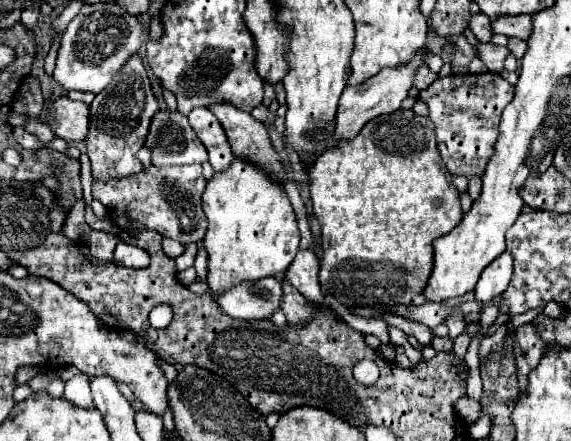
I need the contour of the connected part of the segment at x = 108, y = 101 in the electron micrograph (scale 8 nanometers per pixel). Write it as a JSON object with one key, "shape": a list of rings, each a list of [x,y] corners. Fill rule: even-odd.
{"shape":[[[132,54],[124,68],[116,72],[114,80],[100,94],[96,94],[90,106],[86,146],[92,162],[92,176],[98,176],[98,180],[108,180],[110,176],[130,176],[140,172],[144,166],[136,158],[136,152],[142,148],[156,112],[158,102],[152,94],[144,64],[138,60],[138,54]]]}

